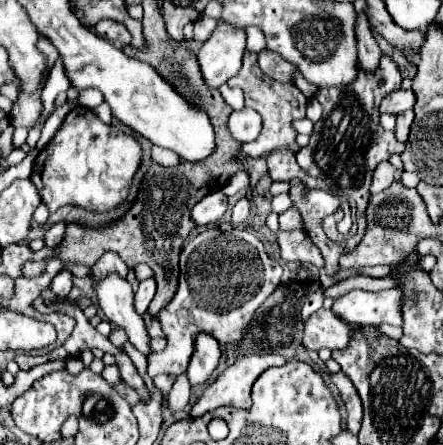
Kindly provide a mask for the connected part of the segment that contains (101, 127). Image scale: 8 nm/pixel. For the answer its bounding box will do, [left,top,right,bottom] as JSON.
[31,107,141,213]

